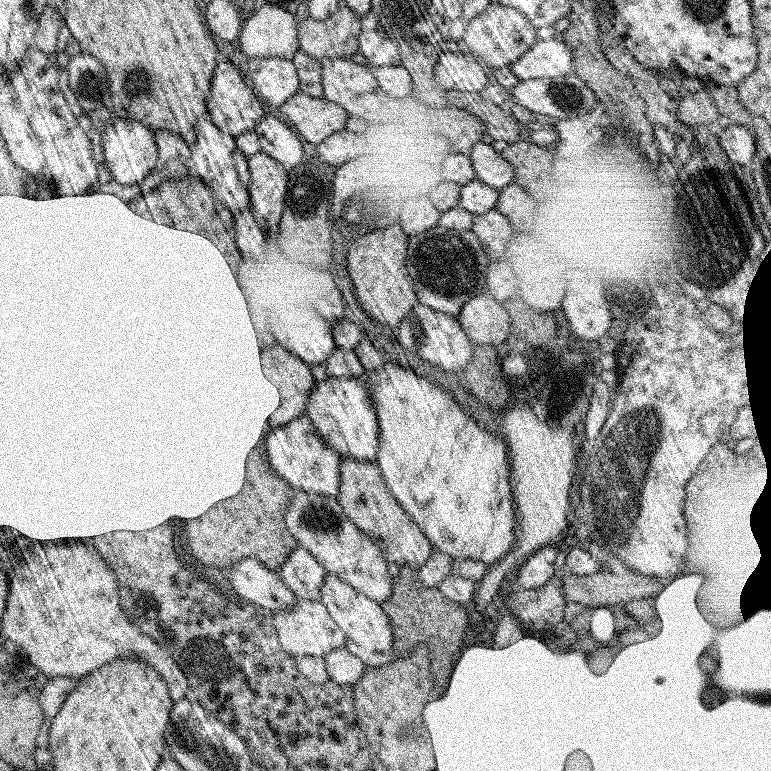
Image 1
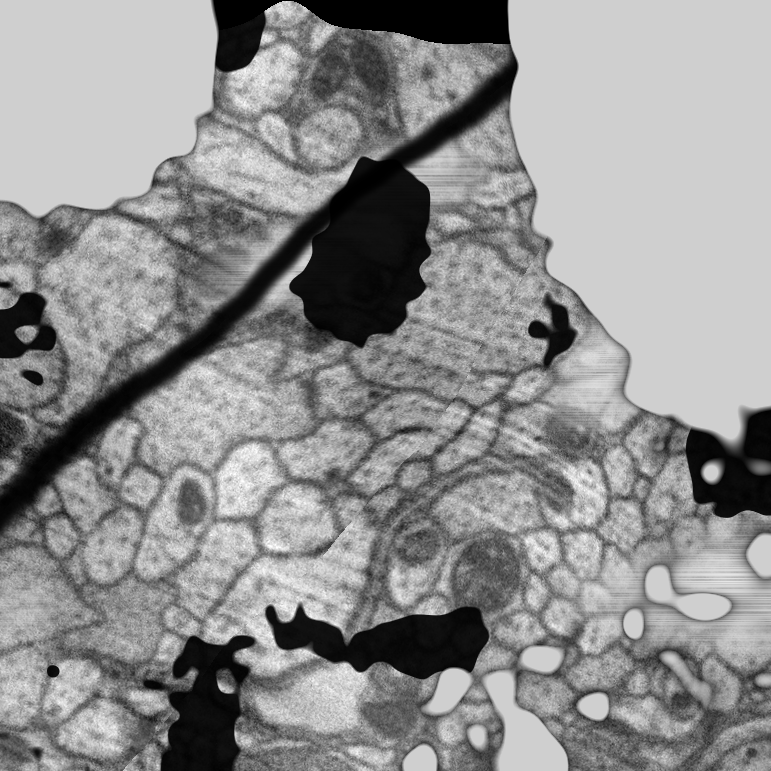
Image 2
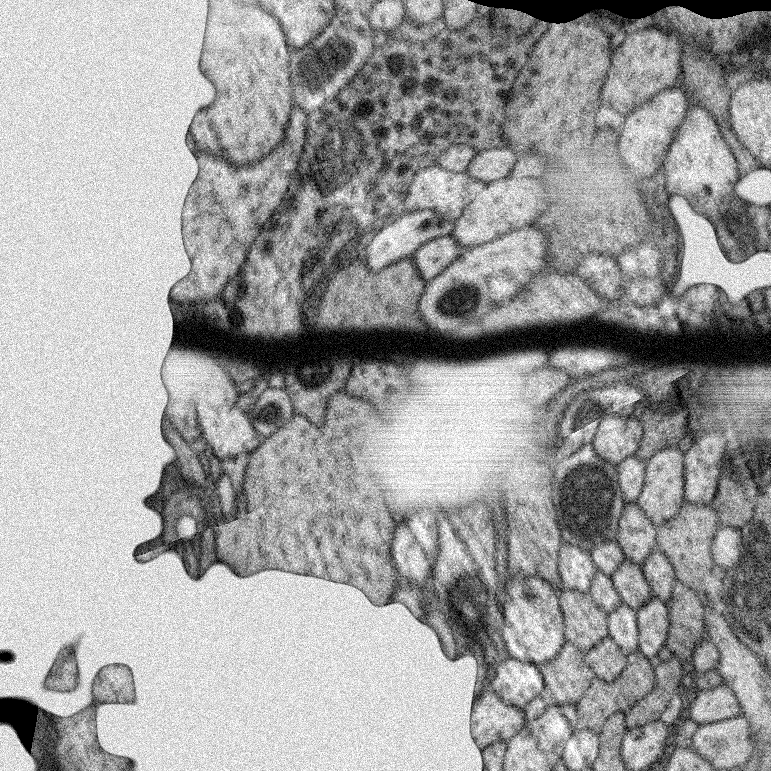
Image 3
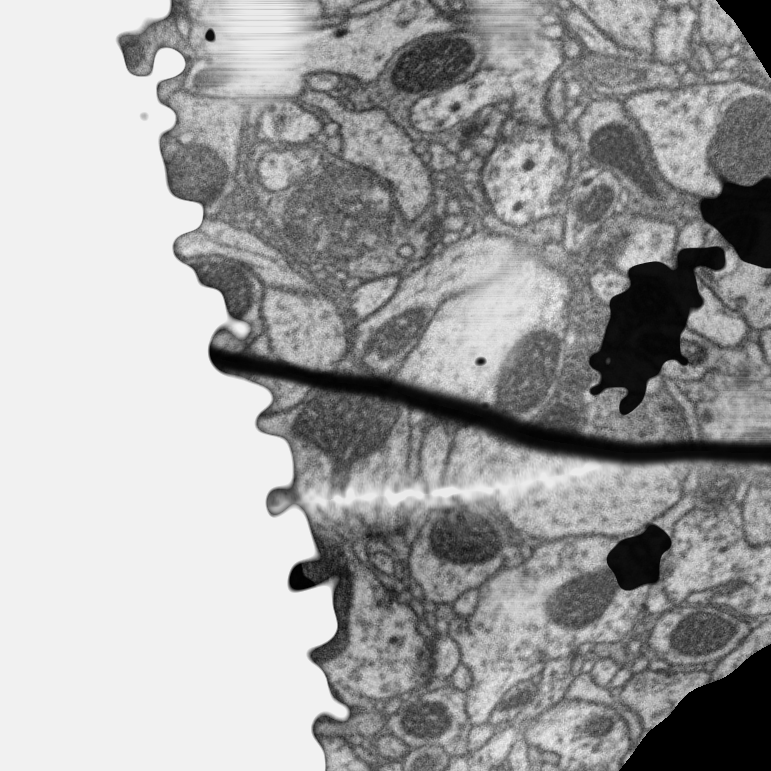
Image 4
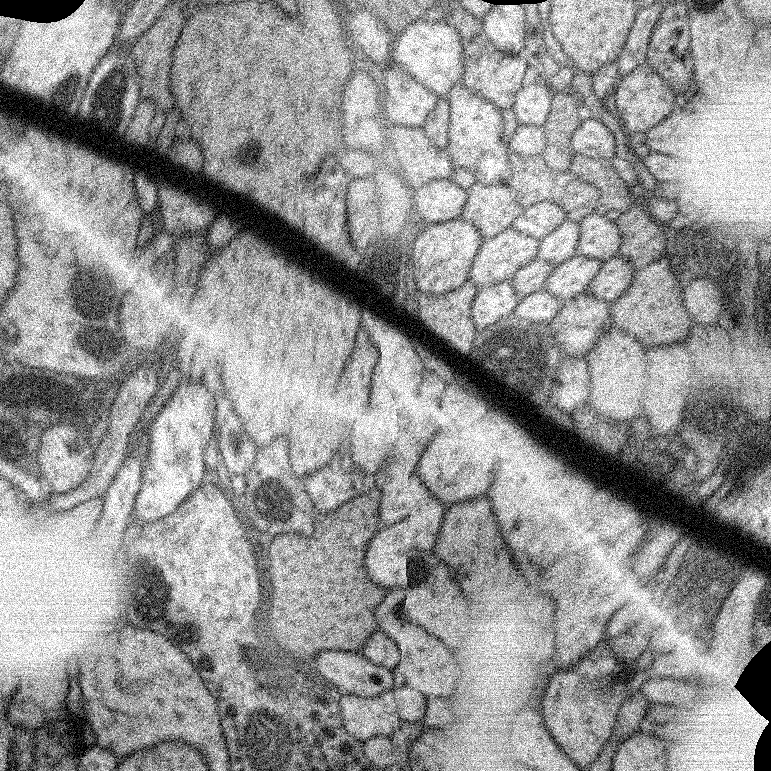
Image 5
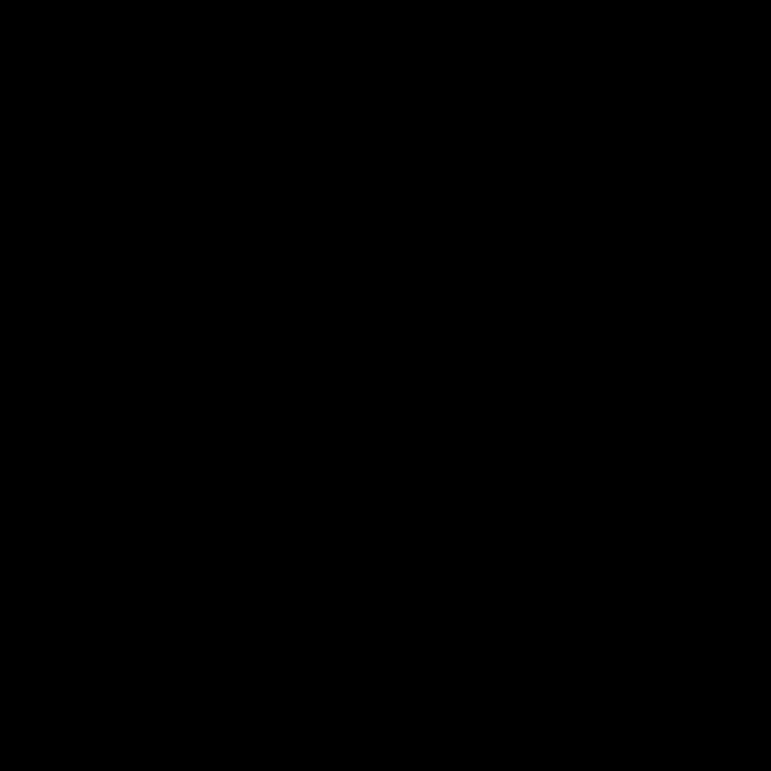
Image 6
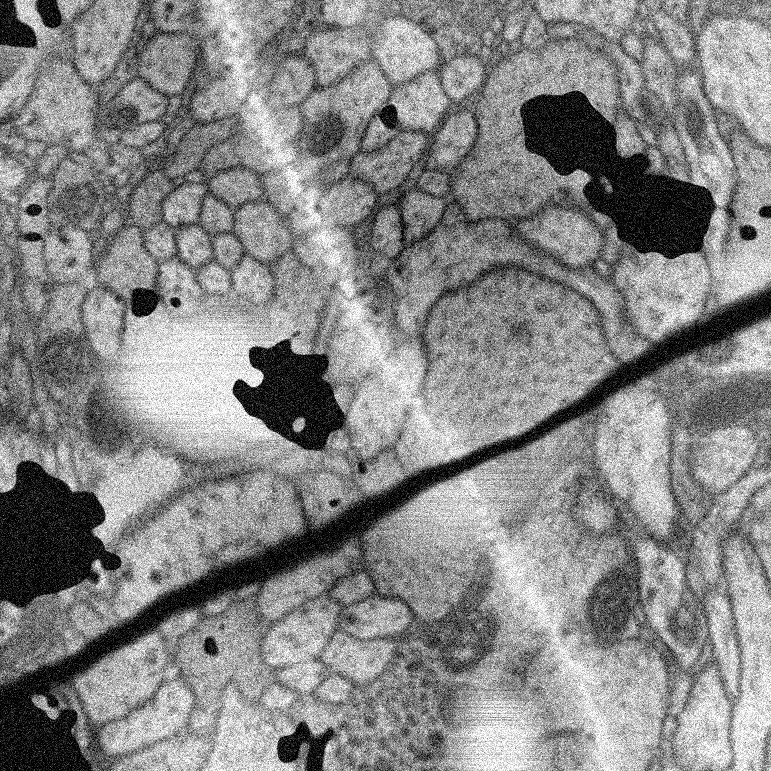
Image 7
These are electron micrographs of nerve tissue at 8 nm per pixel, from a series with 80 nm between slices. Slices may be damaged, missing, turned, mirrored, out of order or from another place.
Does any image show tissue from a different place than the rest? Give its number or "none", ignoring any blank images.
4

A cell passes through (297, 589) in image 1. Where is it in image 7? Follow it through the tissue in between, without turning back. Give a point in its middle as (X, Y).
(361, 585)

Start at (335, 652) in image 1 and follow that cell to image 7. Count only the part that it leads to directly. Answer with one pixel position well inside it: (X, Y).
(303, 678)

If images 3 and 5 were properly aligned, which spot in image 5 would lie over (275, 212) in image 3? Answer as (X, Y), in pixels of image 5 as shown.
(209, 691)

